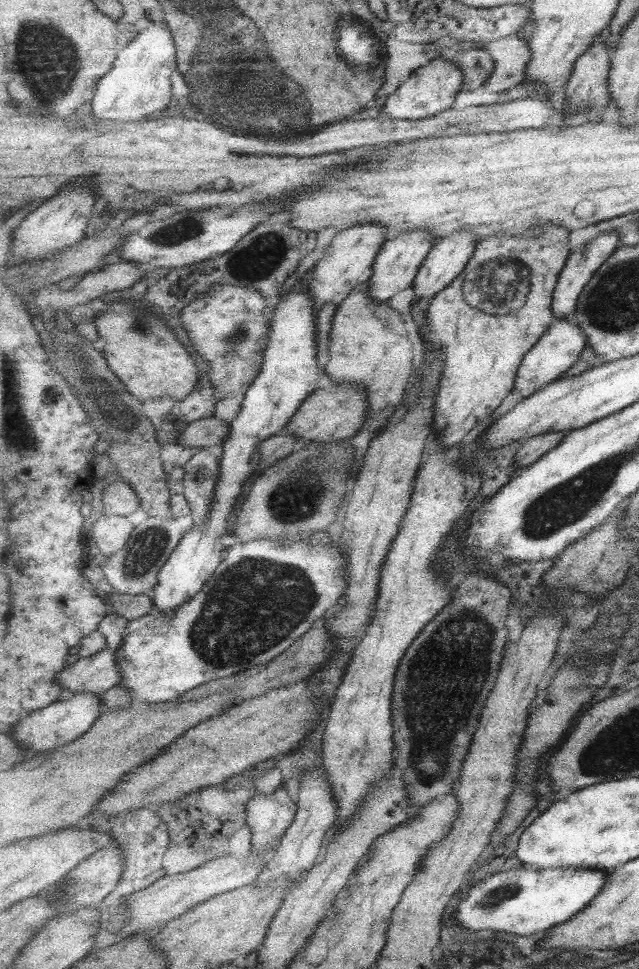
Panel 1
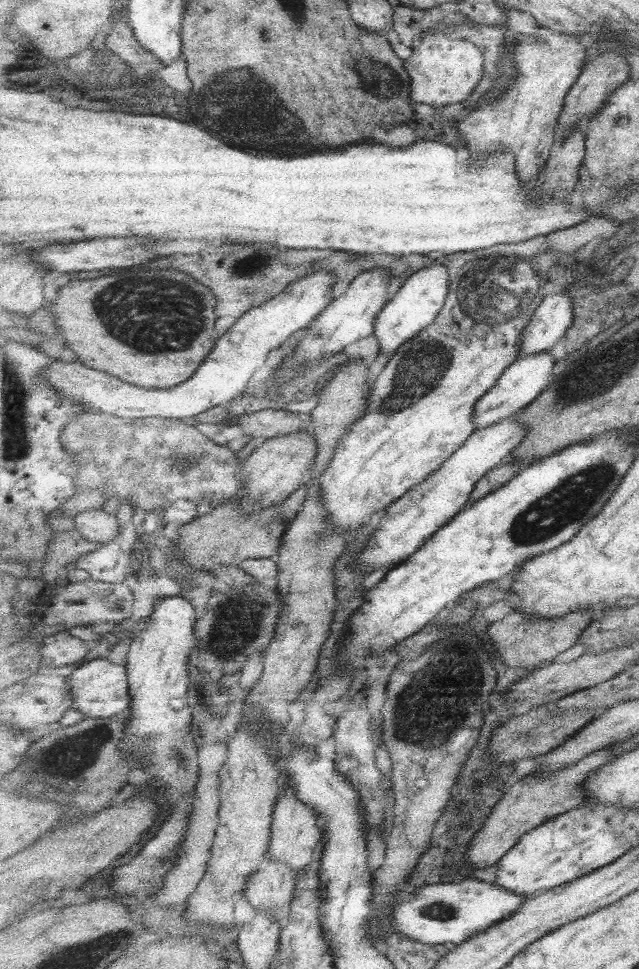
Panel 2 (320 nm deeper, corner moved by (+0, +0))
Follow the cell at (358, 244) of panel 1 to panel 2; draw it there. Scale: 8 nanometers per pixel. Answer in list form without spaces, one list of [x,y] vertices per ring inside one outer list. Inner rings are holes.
[[[330,269],[317,270],[301,280],[296,280],[281,294],[251,308],[220,336],[211,354],[195,374],[173,388],[146,389],[81,362],[61,362],[59,358],[46,370],[44,378],[47,378],[48,384],[52,384],[59,394],[72,398],[78,404],[85,404],[99,412],[103,411],[123,418],[181,419],[197,416],[201,412],[207,412],[213,406],[233,400],[239,394],[243,395],[243,390],[249,386],[249,380],[253,378],[257,368],[265,364],[269,352],[280,348],[295,333],[310,327],[335,300],[331,295],[335,278],[334,272]]]

